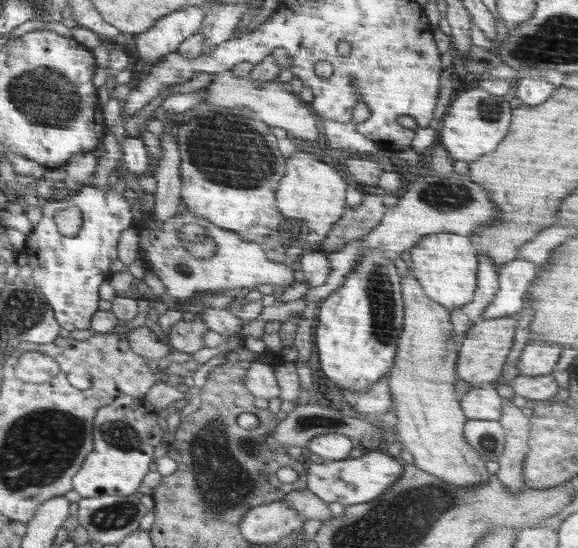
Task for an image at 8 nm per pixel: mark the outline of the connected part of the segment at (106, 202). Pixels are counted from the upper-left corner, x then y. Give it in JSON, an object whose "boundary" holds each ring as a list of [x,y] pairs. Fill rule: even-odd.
{"boundary":[[[87,183],[78,193],[63,200],[42,202],[42,219],[27,237],[21,261],[32,268],[31,279],[47,298],[56,323],[64,330],[91,328],[91,320],[99,311],[99,288],[103,281],[109,282],[110,265],[116,260],[116,246],[120,234],[130,228],[132,212],[124,195],[112,188],[98,190]],[[75,207],[83,213],[83,226],[77,235],[65,237],[54,221],[56,213]]]}

